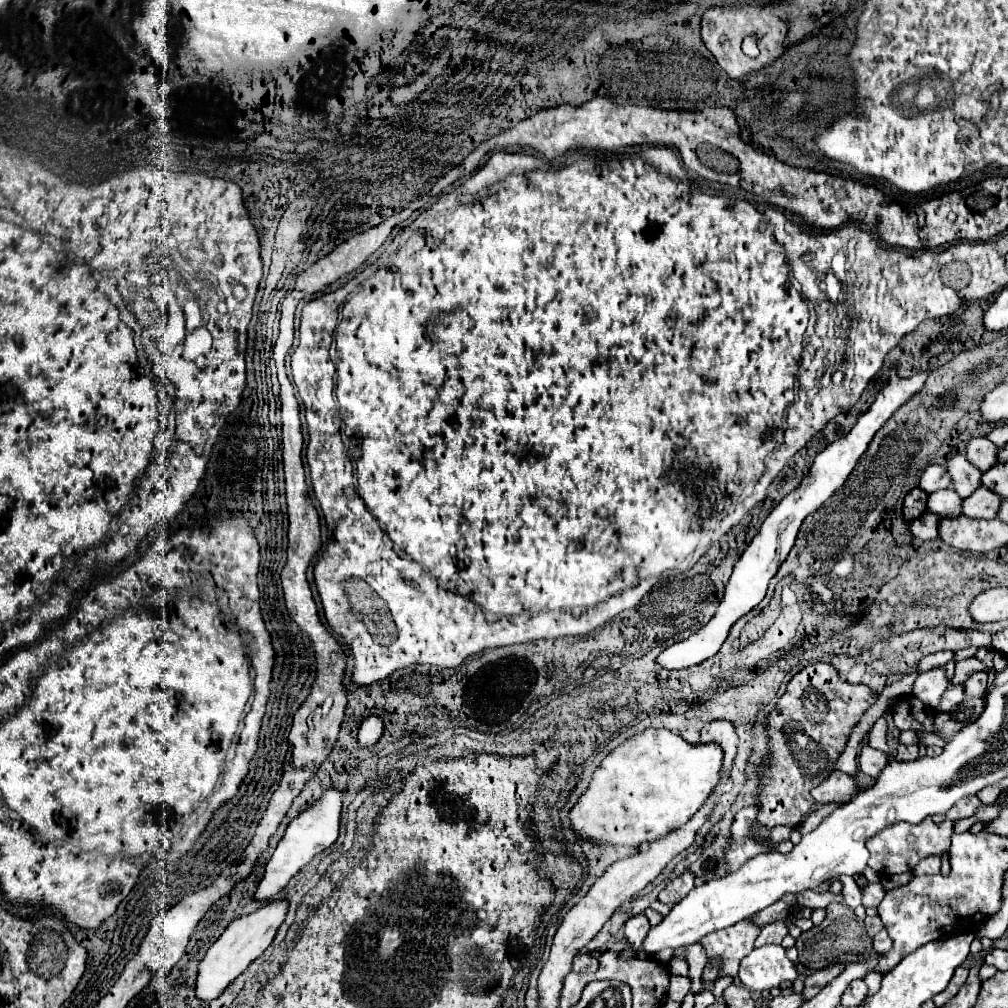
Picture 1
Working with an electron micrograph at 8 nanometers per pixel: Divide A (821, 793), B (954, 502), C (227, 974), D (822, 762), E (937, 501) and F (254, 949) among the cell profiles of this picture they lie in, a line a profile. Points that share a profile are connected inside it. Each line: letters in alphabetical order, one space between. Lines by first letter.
A
B E
C F
D

